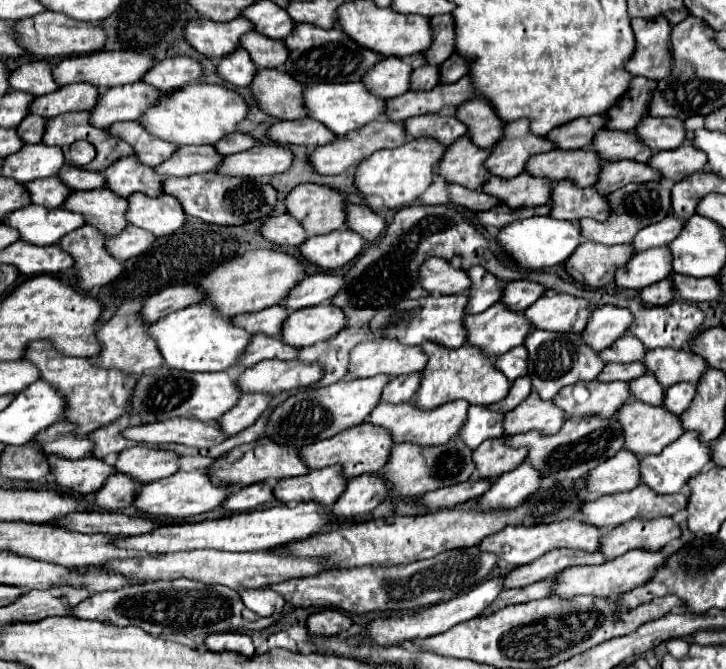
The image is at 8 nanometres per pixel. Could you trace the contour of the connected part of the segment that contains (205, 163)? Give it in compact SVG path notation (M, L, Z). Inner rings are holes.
M180 146L168 162L162 162L156 166L156 174L168 176L192 176L202 174L218 168L222 162L220 154L214 150L214 146Z

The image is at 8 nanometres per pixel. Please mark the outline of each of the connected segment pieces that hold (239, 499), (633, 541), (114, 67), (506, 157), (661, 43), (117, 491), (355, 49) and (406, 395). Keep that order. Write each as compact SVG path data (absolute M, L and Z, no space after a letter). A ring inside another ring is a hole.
M260 482L260 484L236 488L234 492L230 492L230 496L224 500L222 508L226 512L248 512L248 510L260 508L272 500L274 500L272 486L268 482Z
M672 518L630 520L624 526L616 526L600 538L600 552L606 558L616 558L628 550L660 550L670 540L680 536L678 524Z
M124 50L124 52L92 52L92 54L80 54L80 56L70 56L64 58L62 62L58 62L52 68L52 76L56 82L62 84L72 84L72 82L88 82L92 86L98 88L112 88L112 86L124 86L124 84L132 84L138 82L148 68L154 64L154 58L148 54L138 54L132 50Z
M514 120L504 124L504 136L490 150L484 168L500 178L514 178L524 172L526 160L540 152L554 150L554 144L544 136L536 136L528 128L528 120Z
M664 16L632 18L632 30L636 48L624 68L632 76L644 76L650 80L666 78L672 68L672 58L668 52L672 24Z
M110 474L104 486L94 492L92 502L106 512L116 512L132 504L138 486L138 482L132 482L132 478L126 478L124 474Z
M296 24L296 30L284 40L284 44L288 48L288 60L282 70L286 70L302 86L318 82L358 82L380 58L376 52L364 50L352 42L342 30L324 30L312 24Z
M408 374L400 378L392 378L388 386L382 390L382 400L386 404L400 404L400 402L410 402L412 396L416 394L416 388L420 386L420 374Z

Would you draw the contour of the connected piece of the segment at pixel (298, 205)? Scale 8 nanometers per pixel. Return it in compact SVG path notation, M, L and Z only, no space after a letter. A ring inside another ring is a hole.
M300 184L284 200L292 214L308 232L320 236L346 226L346 202L342 194L320 184Z

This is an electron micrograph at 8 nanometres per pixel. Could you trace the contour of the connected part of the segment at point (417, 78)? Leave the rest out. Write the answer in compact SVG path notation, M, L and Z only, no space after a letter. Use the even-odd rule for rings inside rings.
M420 66L414 70L412 78L410 78L410 90L432 90L432 86L436 86L440 82L440 74L438 74L438 66Z

